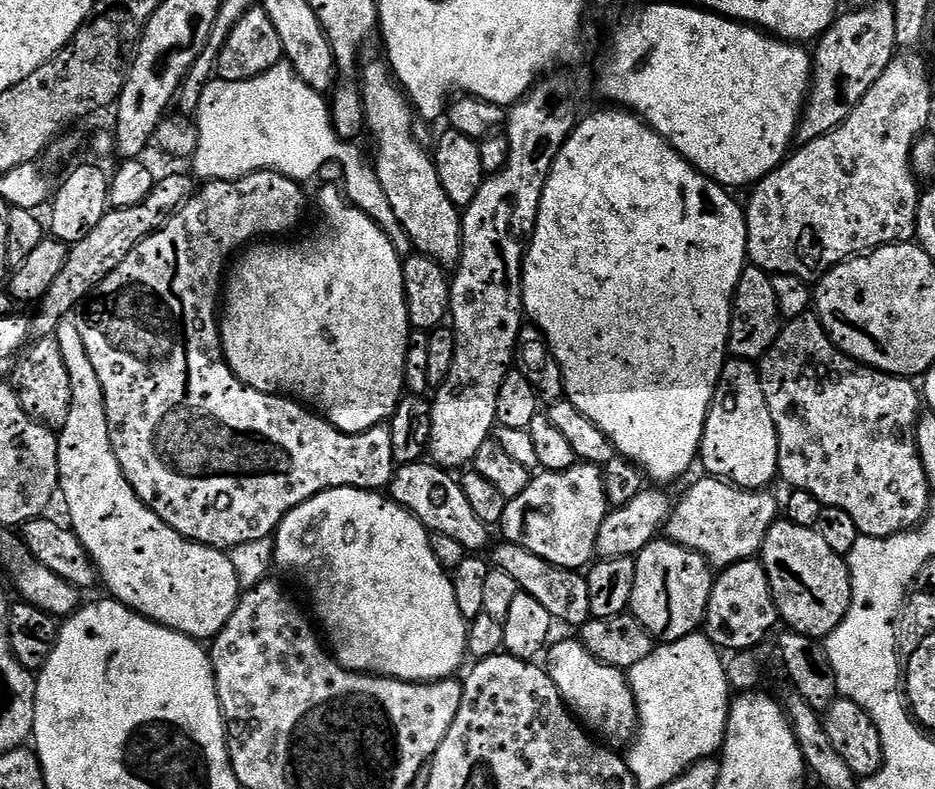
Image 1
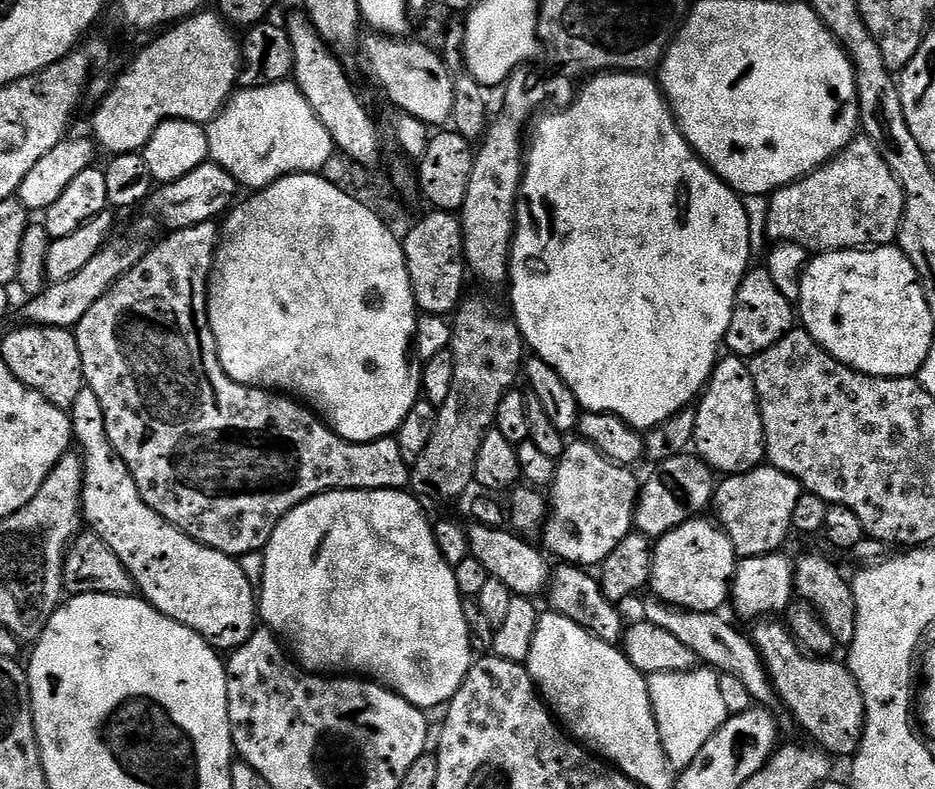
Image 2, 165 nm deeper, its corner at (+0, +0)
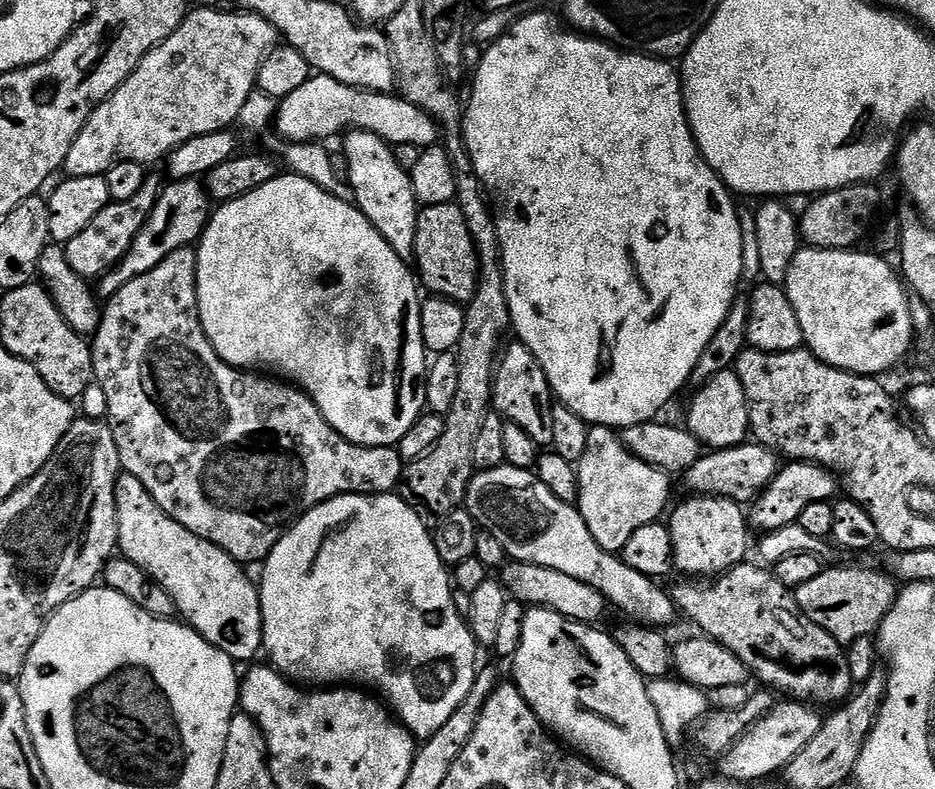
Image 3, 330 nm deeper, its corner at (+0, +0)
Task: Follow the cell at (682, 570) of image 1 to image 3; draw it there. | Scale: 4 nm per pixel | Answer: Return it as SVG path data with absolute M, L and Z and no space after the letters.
M696 494L688 499L692 500L684 500L671 509L672 520L667 521L674 542L675 571L685 572L688 578L715 578L735 564L745 563L750 533L745 509L735 500L721 496Z

